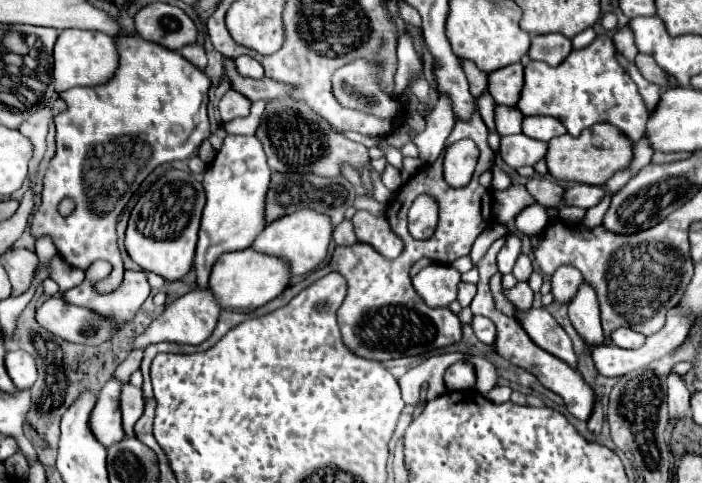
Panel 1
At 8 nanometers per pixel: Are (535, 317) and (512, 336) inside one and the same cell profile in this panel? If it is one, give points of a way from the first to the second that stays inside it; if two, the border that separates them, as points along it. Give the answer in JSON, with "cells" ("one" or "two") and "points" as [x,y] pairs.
{"cells":"two","points":[[515,318],[536,346],[543,348],[543,351],[549,352],[551,355],[557,356],[560,360],[566,362],[570,368],[576,369]]}

